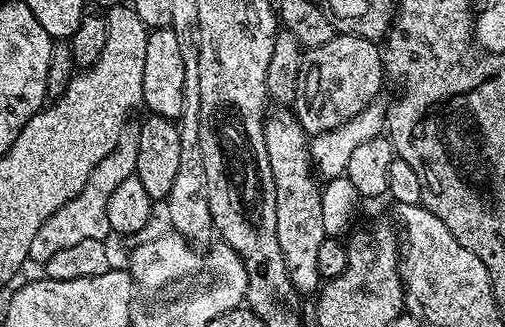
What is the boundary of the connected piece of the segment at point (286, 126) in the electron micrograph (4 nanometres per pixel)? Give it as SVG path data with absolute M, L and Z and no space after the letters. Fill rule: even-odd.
M290 109L265 117L264 139L267 142L268 162L276 191L276 236L280 252L287 266L288 277L302 297L313 296L323 282L316 261L320 257L320 241L327 239L321 209L322 187L315 178L316 172L310 161L310 145L298 117Z

